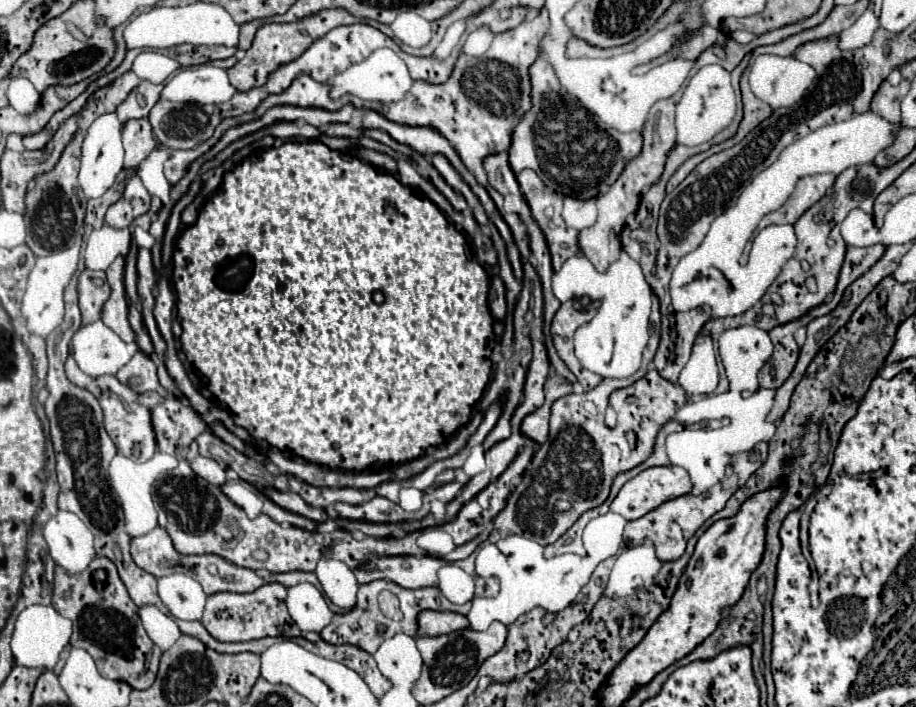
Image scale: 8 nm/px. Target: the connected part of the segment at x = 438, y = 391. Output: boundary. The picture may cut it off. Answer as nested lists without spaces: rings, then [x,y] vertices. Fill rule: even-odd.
[[[286,142],[280,148],[246,158],[228,172],[218,192],[202,208],[196,224],[188,226],[178,238],[172,282],[182,326],[182,350],[196,374],[204,376],[206,388],[228,408],[234,424],[248,430],[258,442],[332,470],[360,472],[376,462],[398,466],[420,458],[430,446],[446,442],[470,420],[474,404],[490,382],[490,356],[496,346],[494,320],[488,308],[490,284],[484,268],[472,256],[466,256],[466,238],[444,218],[434,202],[416,196],[392,174],[378,174],[376,166],[360,158],[346,160],[322,142]],[[376,294],[382,298],[376,300]]]

